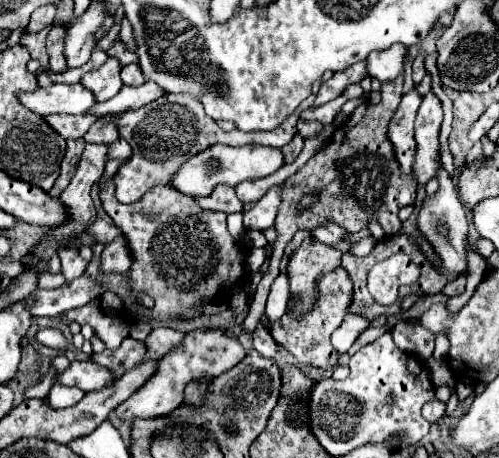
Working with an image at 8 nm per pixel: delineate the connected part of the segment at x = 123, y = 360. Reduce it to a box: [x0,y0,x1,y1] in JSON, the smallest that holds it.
[91,337,145,379]

